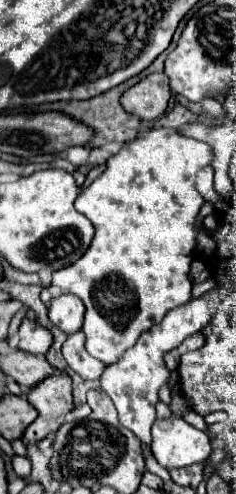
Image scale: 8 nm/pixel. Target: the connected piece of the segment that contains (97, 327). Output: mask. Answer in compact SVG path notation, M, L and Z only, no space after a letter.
M154 128L146 136L126 142L118 154L110 156L102 176L76 198L74 208L86 214L94 224L94 240L80 260L52 274L52 286L84 302L86 318L82 332L86 334L86 350L90 356L112 364L142 332L158 324L168 310L192 300L190 262L202 232L198 214L204 204L204 196L196 190L194 178L196 172L210 166L212 160L214 152L208 144L182 136L174 128Z

